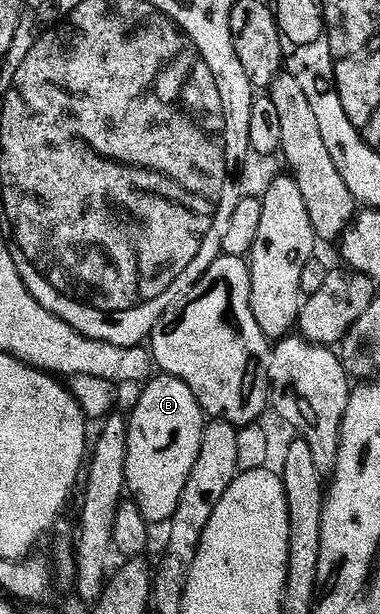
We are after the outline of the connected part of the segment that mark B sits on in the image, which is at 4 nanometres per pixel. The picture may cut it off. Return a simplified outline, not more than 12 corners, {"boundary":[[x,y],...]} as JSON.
{"boundary":[[163,373],[127,416],[124,482],[149,525],[178,509],[206,416]]}

